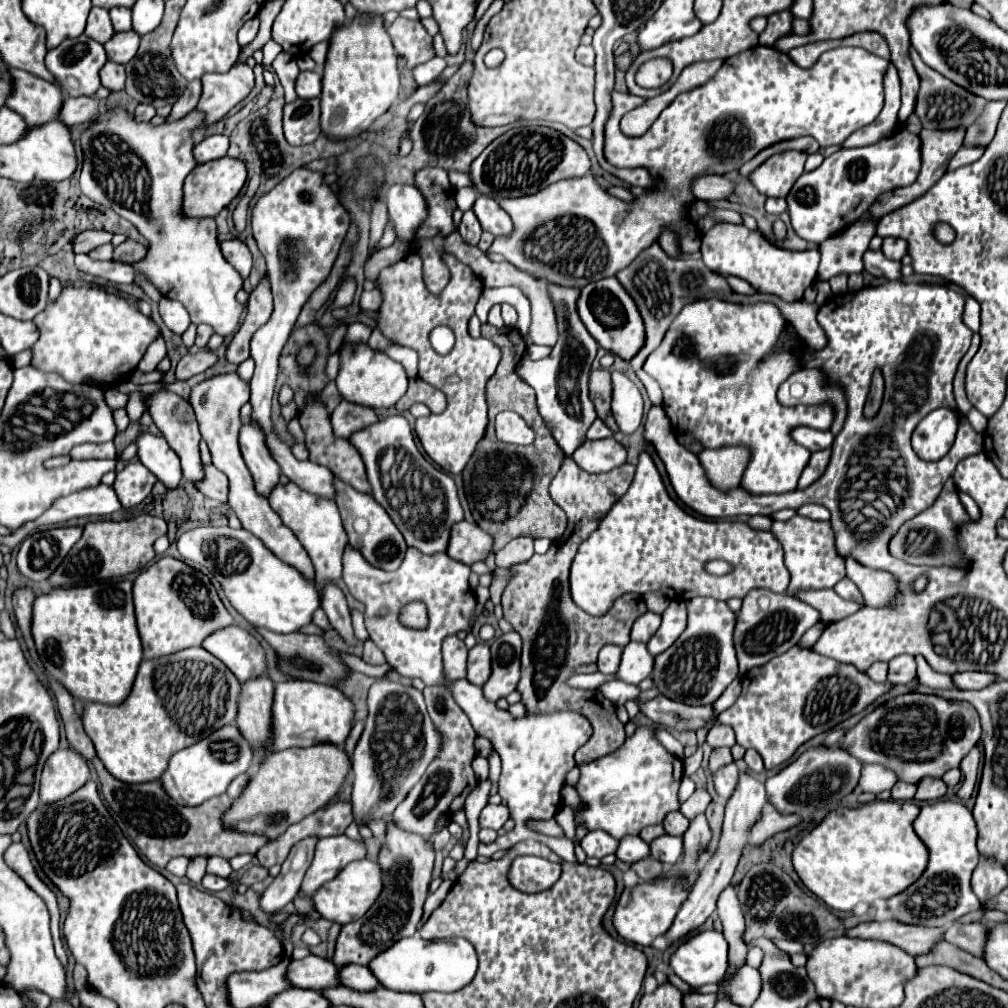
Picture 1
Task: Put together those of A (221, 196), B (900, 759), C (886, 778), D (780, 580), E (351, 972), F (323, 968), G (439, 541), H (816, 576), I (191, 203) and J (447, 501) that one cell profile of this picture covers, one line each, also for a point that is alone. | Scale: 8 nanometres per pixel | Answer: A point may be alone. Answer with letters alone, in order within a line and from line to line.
A I
B
C
D
E
F
G J
H

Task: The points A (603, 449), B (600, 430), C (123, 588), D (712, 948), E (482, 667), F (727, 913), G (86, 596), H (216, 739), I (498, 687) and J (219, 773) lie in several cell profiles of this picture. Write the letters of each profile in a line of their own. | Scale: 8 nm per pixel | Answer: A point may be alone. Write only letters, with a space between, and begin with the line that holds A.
A
B
C G
D
E
F
H J
I

